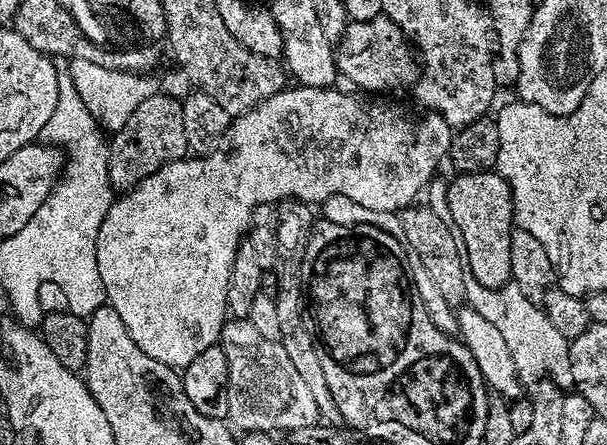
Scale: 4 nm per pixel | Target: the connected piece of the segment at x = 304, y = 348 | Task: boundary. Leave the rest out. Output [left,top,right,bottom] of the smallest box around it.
[273,200,342,426]

